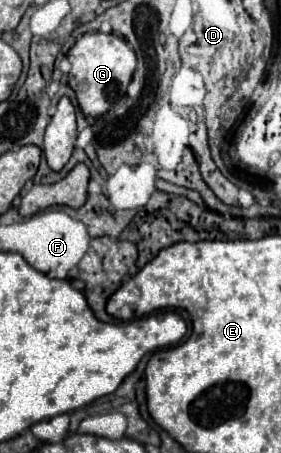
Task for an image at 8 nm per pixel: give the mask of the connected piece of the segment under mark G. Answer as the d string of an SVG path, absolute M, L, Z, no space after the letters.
M89 32L79 38L69 50L67 58L71 62L69 86L75 90L79 108L87 116L101 116L111 110L113 104L117 104L127 94L127 86L137 66L135 52L127 46L127 42L115 34L103 32Z

